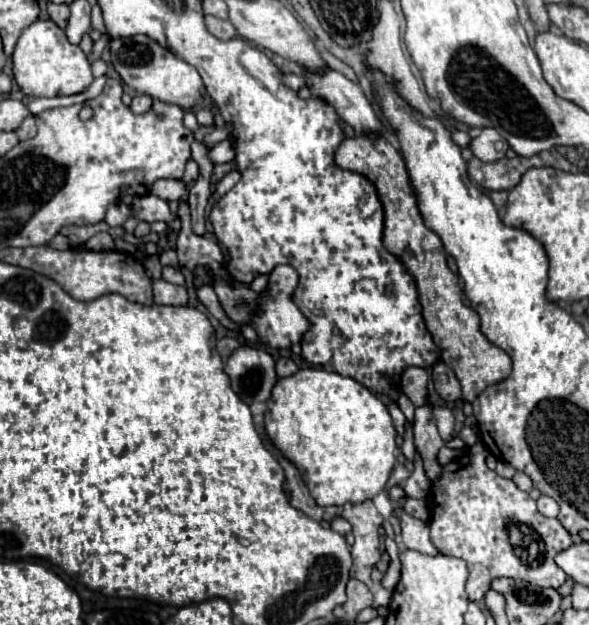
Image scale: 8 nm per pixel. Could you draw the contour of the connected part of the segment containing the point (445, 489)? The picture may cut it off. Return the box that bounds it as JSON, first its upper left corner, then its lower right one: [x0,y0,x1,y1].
[429,442,573,602]

